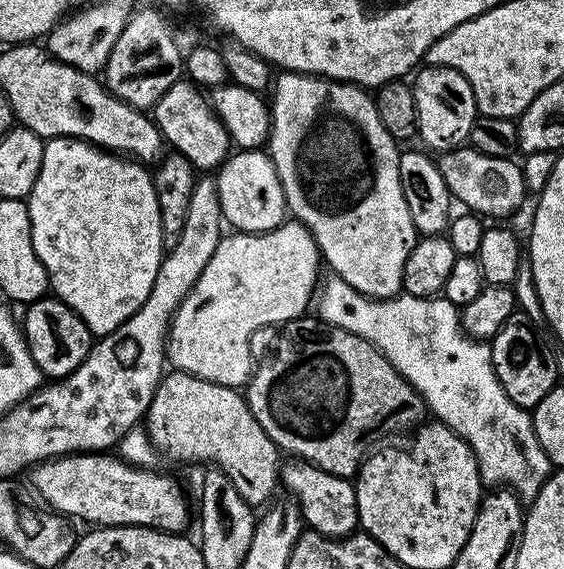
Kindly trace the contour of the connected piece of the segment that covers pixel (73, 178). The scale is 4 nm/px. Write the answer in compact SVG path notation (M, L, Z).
M53 137L44 144L37 183L33 183L33 191L25 200L29 211L29 227L33 235L33 251L37 251L37 259L41 259L45 267L50 292L60 301L64 301L90 327L92 334L112 333L117 327L121 327L121 323L125 323L125 319L132 317L141 307L141 303L149 299L149 291L153 291L153 283L157 279L157 271L161 267L165 252L161 239L161 207L157 207L157 191L152 170L146 164L100 149L98 145L91 145L87 141L78 141L76 137Z

